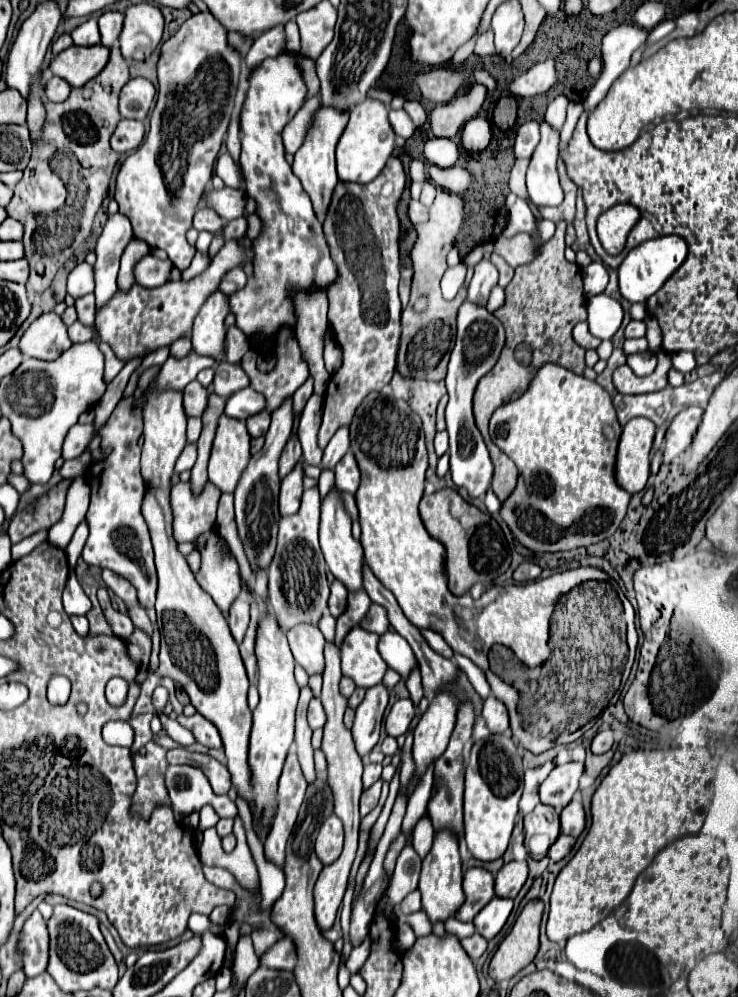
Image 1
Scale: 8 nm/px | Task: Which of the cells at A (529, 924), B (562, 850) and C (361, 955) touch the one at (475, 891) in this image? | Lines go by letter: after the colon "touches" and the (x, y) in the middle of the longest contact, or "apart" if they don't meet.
A: apart
B: apart
C: apart

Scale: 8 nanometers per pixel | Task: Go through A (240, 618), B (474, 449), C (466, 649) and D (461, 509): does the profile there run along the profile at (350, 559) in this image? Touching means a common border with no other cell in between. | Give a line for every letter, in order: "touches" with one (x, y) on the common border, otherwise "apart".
A: apart
B: apart
C: touches (362, 551)
D: apart

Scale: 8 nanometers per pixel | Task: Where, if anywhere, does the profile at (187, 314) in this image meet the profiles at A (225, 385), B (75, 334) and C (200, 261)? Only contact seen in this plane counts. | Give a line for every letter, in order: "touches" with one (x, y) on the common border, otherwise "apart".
A: apart
B: touches (97, 331)
C: touches (197, 275)

